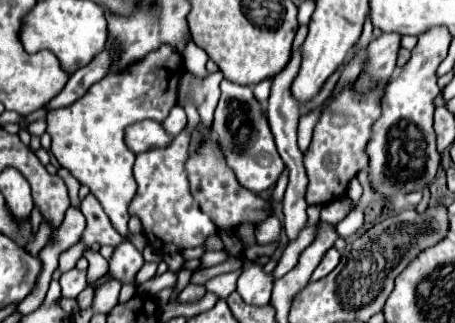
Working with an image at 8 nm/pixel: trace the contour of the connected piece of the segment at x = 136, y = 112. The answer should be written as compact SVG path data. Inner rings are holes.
M164 45L126 67L124 73L110 73L100 83L92 85L82 99L70 107L52 109L46 117L46 131L52 137L50 153L56 157L60 167L68 169L78 179L80 185L90 189L122 235L128 235L128 203L136 193L136 181L132 175L136 155L132 155L124 143L124 127L144 119L162 123L176 105L182 75L182 57Z

